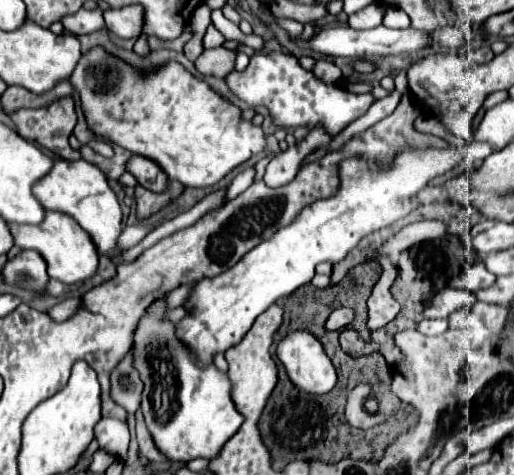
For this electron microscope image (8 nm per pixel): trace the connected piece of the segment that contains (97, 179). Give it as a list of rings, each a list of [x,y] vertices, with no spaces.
[[[54,158],[54,168],[38,184],[34,184],[34,196],[44,208],[72,216],[92,236],[100,254],[106,254],[108,258],[118,256],[116,240],[122,232],[122,210],[100,168],[86,160],[68,162]]]

